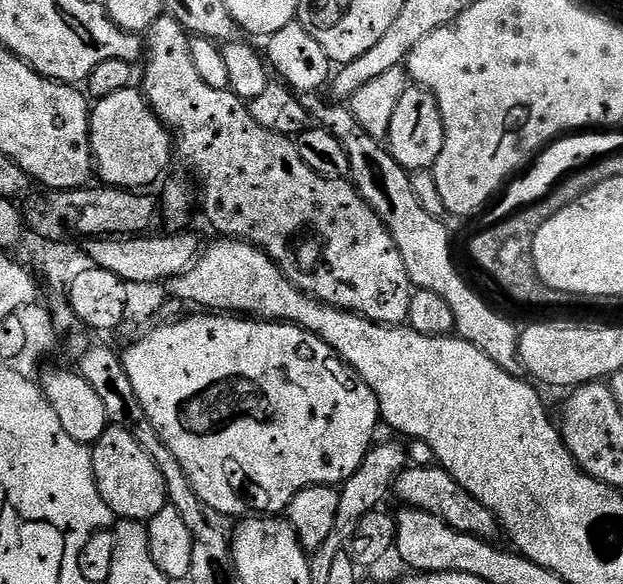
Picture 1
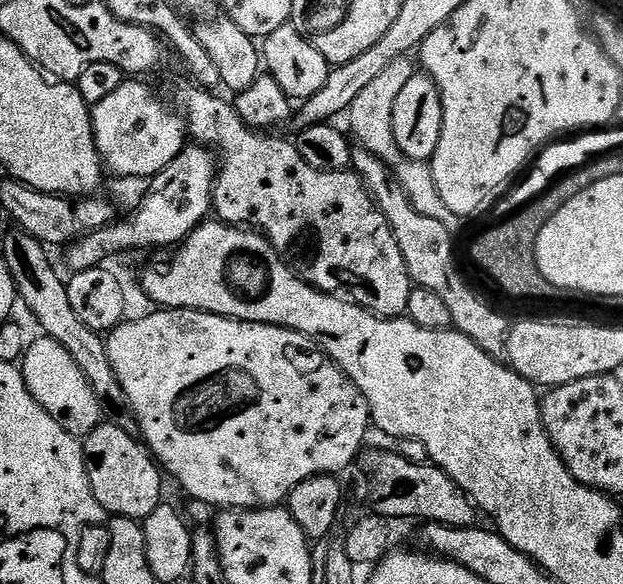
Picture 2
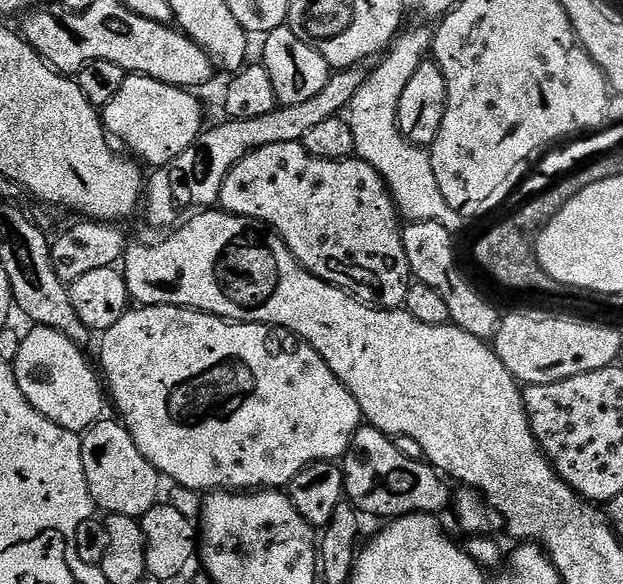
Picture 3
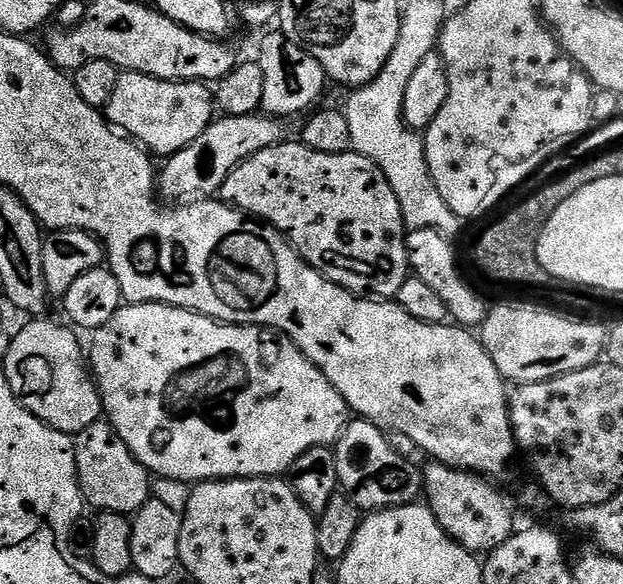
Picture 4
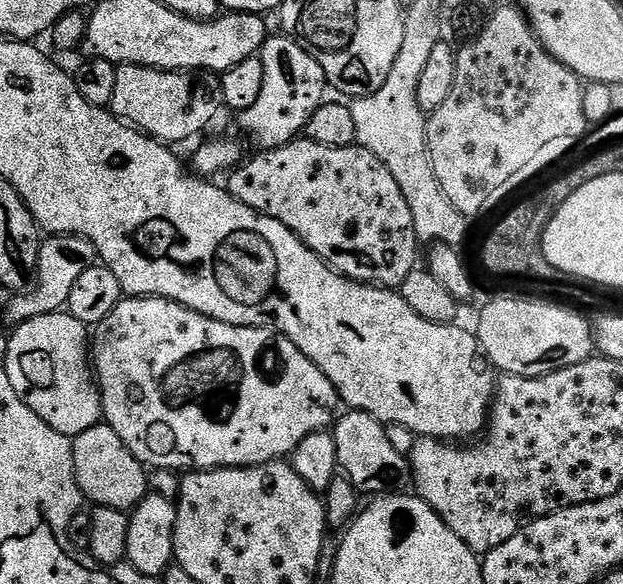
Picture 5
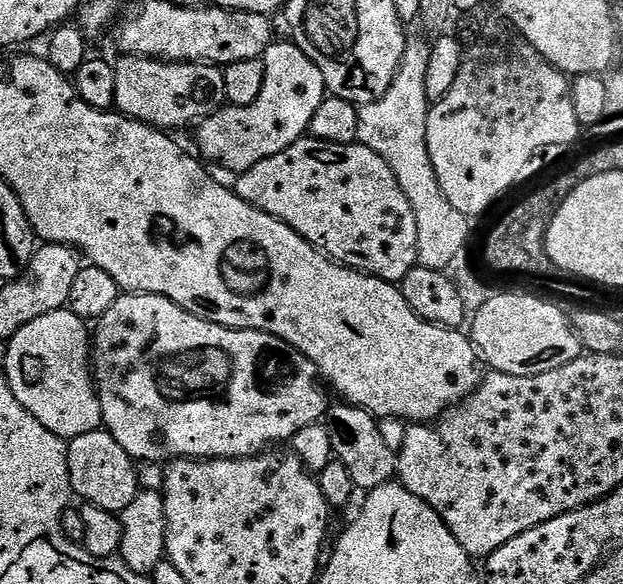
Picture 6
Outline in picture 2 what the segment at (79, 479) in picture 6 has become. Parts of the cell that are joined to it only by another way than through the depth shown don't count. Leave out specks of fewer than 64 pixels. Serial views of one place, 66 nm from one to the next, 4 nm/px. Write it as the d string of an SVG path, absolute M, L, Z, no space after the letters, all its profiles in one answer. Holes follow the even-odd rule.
M102 422L89 436L83 437L82 443L90 490L94 490L94 498L98 498L109 517L125 516L143 522L150 514L154 514L162 502L162 469L137 437L126 434L126 430L118 426Z

